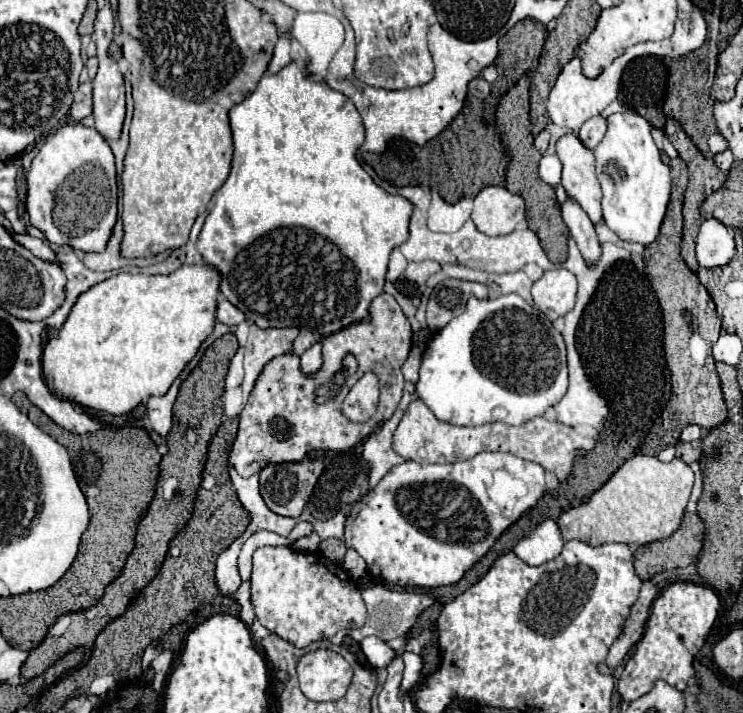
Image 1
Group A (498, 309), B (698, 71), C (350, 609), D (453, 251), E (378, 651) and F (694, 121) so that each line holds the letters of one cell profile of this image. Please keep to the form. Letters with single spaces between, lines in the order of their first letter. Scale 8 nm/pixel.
A
B F
C
D
E

